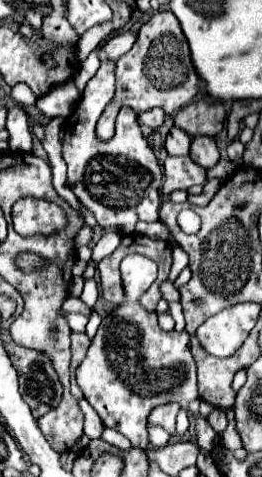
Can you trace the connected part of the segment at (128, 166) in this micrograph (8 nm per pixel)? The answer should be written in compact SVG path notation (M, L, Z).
M116 60L102 62L96 76L86 84L74 114L66 118L62 128L62 158L68 164L66 184L74 190L84 208L96 216L98 224L106 230L132 226L132 230L120 230L122 234L132 234L138 220L158 220L162 170L158 158L142 136L134 110L126 106L120 108L116 132L108 142L102 142L96 136L96 122L102 116L106 104L114 98L114 66Z

